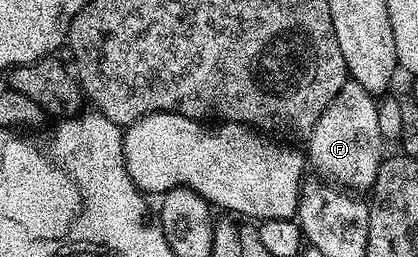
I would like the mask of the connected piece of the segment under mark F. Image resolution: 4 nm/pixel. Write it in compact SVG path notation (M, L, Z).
M350 80L337 92L337 96L333 96L315 127L309 131L308 138L311 139L307 142L306 153L310 165L311 162L315 165L314 173L318 177L352 192L370 191L385 157L385 139L377 124L378 107L376 95L365 92L361 84Z

